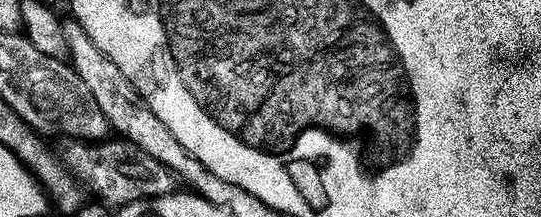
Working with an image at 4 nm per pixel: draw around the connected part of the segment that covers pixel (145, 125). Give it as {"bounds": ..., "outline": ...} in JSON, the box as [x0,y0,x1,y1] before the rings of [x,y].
{"bounds":[61,20,204,192],"outline":[[[66,20],[61,25],[62,37],[66,39],[66,50],[68,55],[70,54],[69,61],[73,70],[78,74],[82,87],[106,117],[111,131],[119,139],[140,147],[148,156],[152,156],[152,160],[158,160],[160,164],[167,166],[183,187],[194,192],[201,191],[204,171],[200,160],[196,160],[196,156],[187,152],[184,144],[180,144],[180,140],[176,140],[176,136],[168,132],[164,120],[160,120],[160,116],[156,116],[156,112],[148,108],[145,100],[138,95],[138,89],[128,80],[128,76],[124,76],[124,72],[120,72],[120,68],[116,68],[116,64],[112,64],[112,60],[104,56],[104,52],[100,52],[96,44],[92,44],[81,24]]]}

